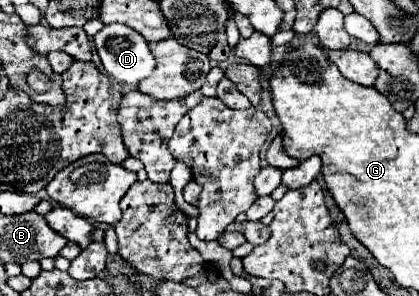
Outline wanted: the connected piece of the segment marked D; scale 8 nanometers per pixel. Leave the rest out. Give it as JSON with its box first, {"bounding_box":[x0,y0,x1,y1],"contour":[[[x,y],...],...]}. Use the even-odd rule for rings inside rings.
{"bounding_box":[93,25,155,87],"contour":[[[105,25],[93,39],[95,39],[95,47],[97,47],[97,53],[101,57],[105,71],[115,81],[137,87],[139,81],[143,81],[145,77],[149,77],[155,71],[155,57],[149,51],[147,41],[135,29],[131,29],[127,25]]]}

